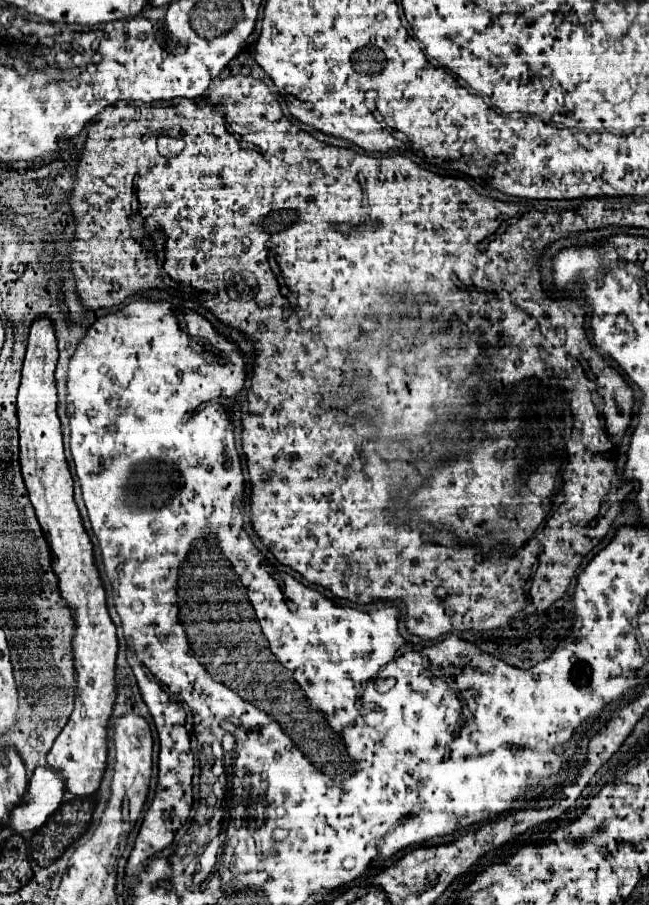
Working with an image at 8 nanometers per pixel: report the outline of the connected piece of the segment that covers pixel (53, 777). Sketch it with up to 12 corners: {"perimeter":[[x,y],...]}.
{"perimeter":[[37,767],[7,827],[41,827],[61,805],[65,783],[57,771]]}

